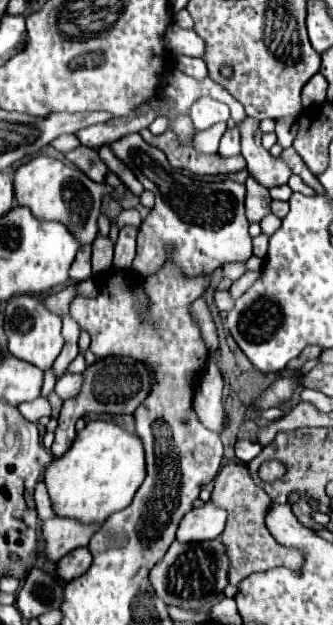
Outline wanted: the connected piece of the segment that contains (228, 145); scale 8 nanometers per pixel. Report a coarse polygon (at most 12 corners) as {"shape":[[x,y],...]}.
{"shape":[[237,128],[223,134],[221,156],[237,156],[241,152],[241,134]]}

